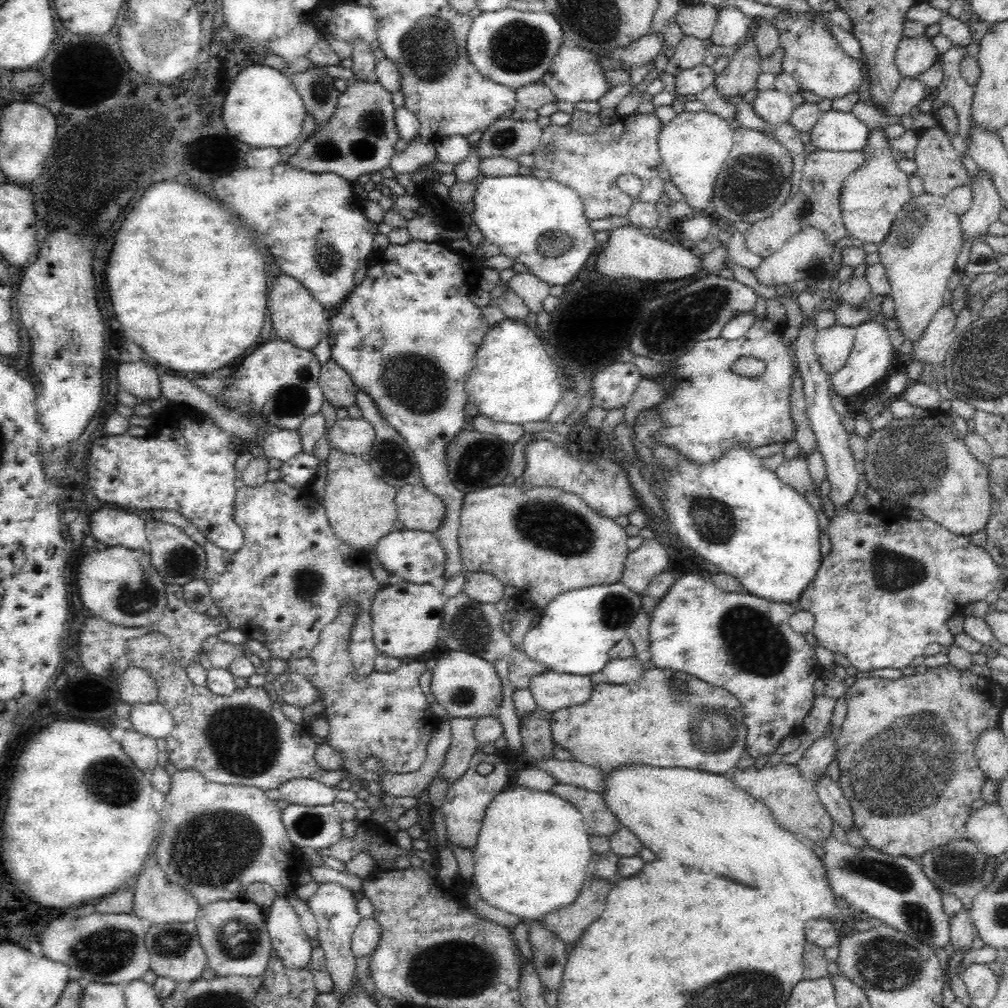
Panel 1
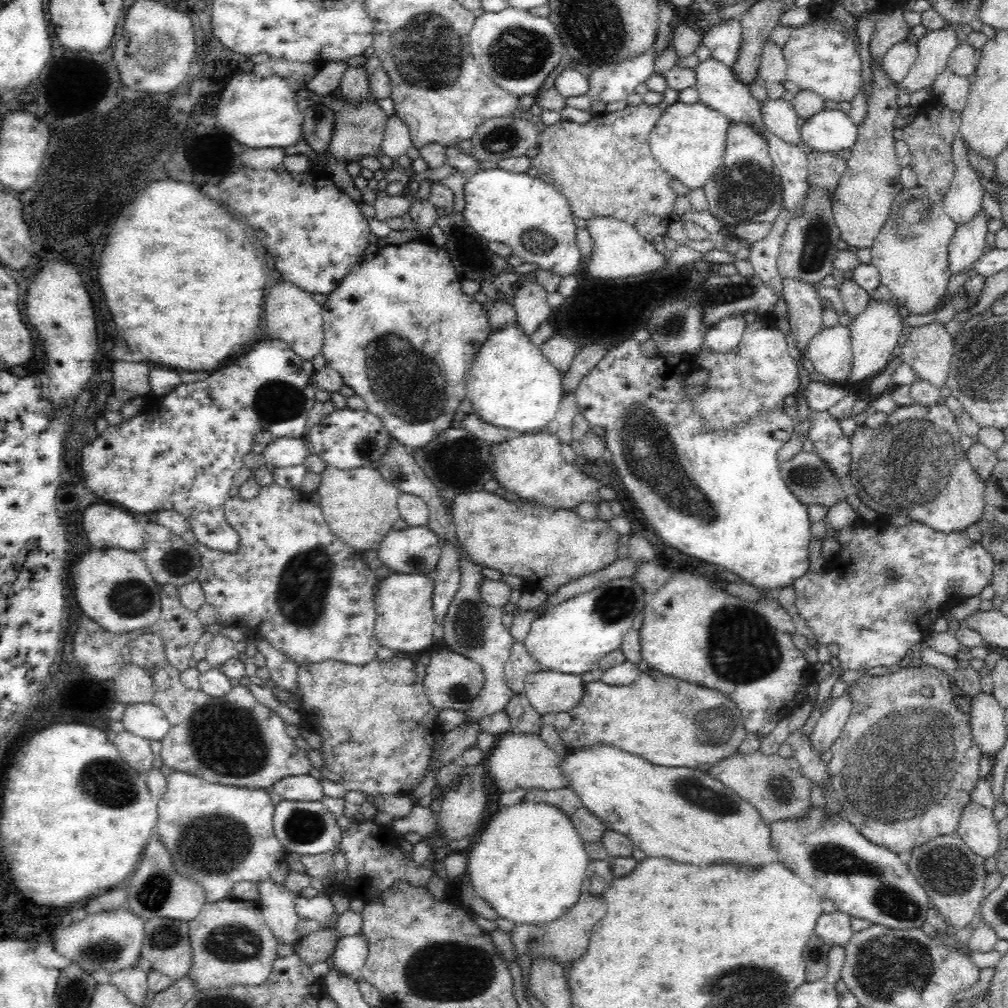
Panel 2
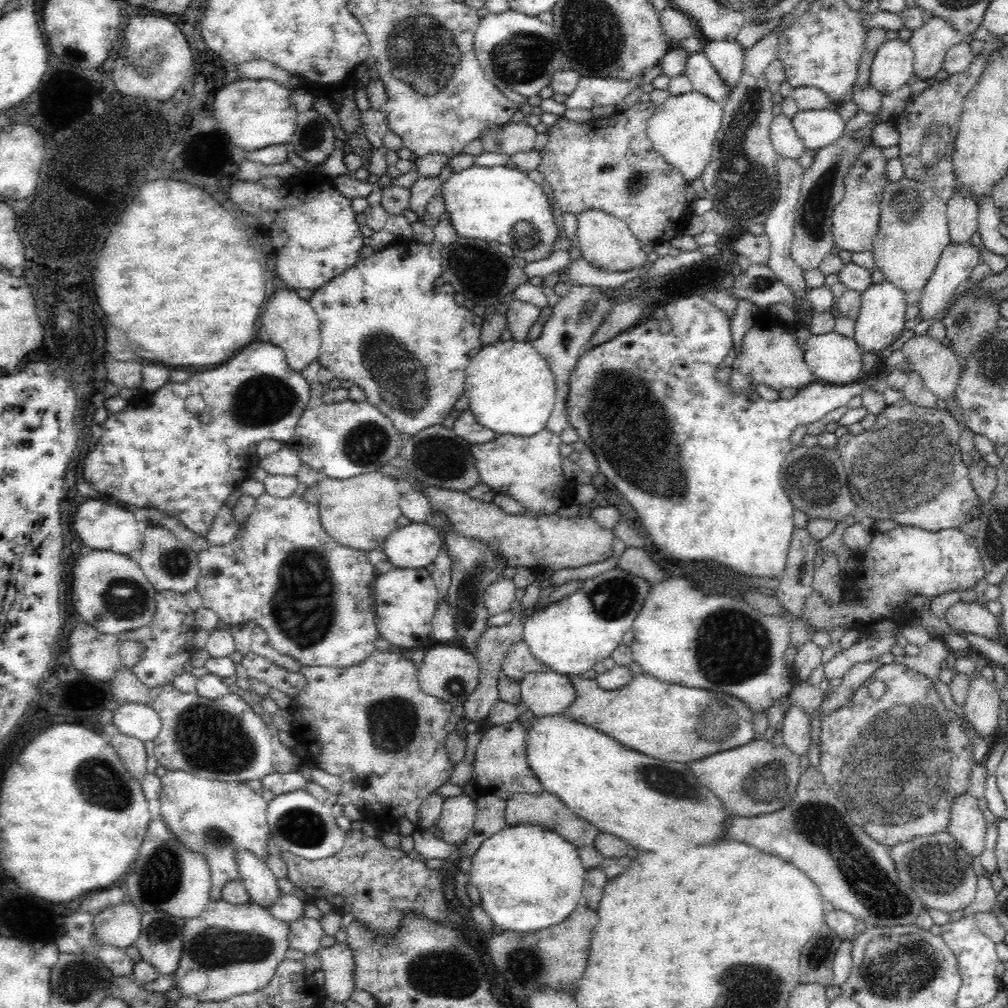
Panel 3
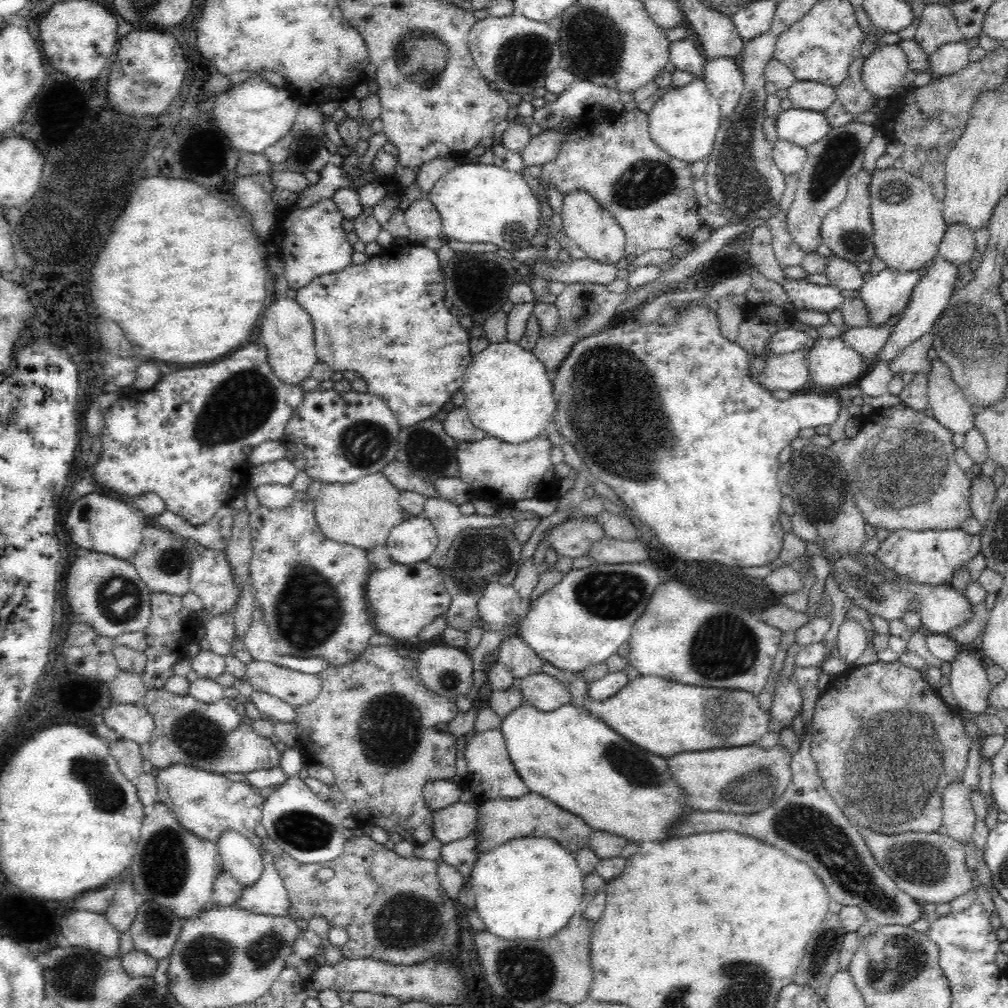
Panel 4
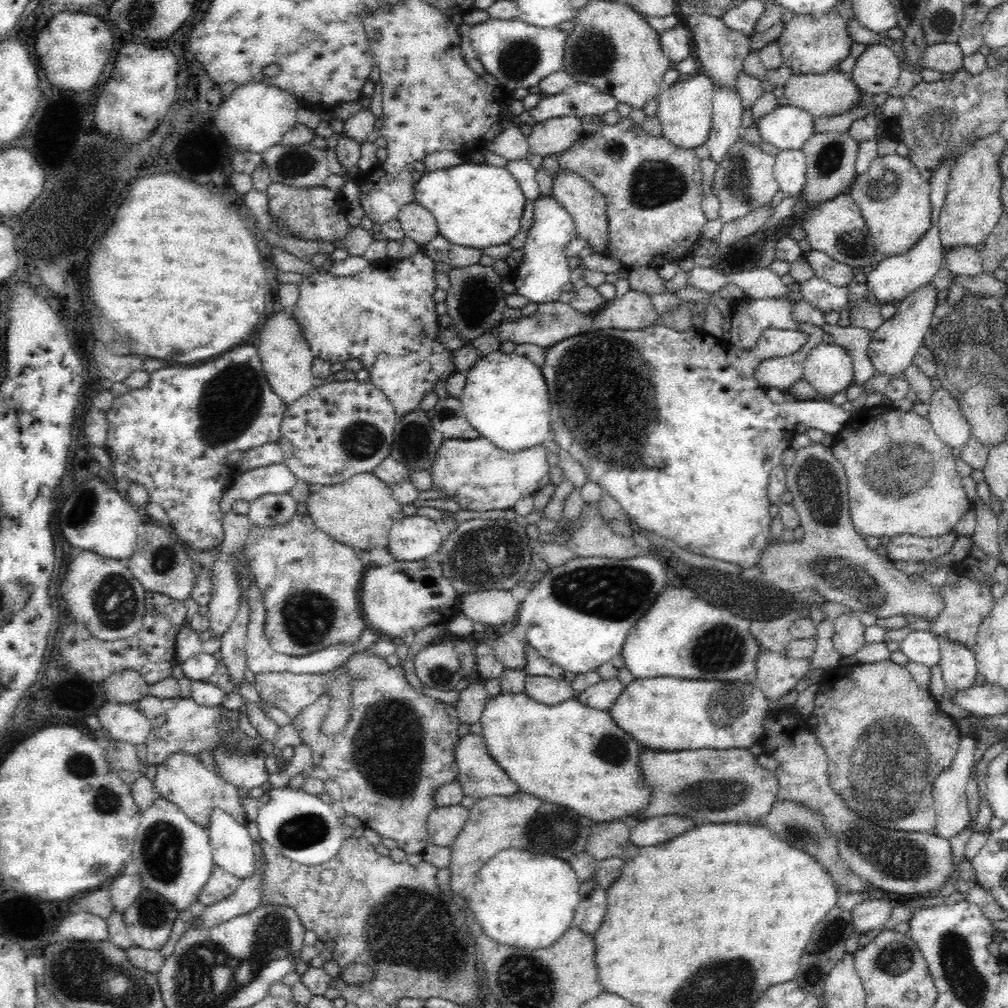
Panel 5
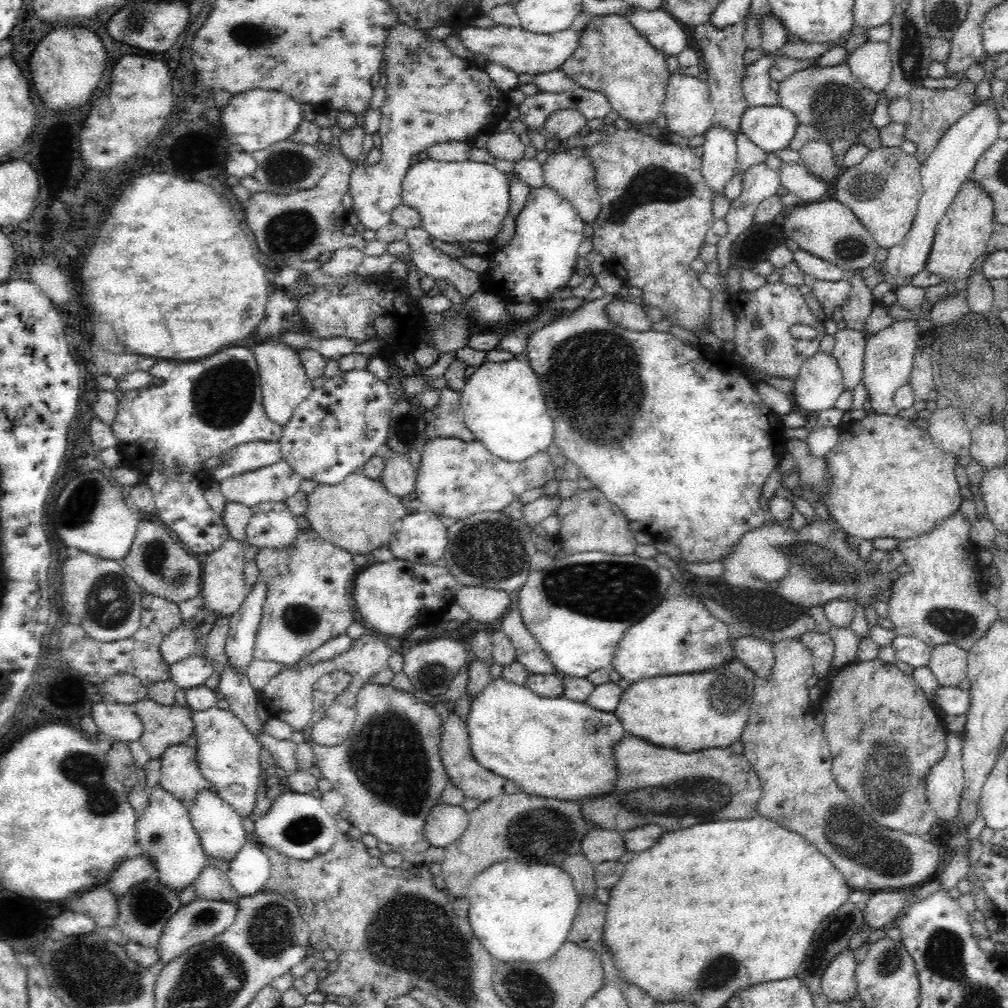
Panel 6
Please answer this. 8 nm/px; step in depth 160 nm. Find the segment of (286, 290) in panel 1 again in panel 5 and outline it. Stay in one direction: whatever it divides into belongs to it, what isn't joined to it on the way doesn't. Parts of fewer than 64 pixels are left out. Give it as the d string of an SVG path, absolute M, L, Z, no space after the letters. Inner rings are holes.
M276 312L268 318L260 330L260 344L257 352L261 361L268 384L272 391L280 397L280 401L288 406L298 398L312 390L311 363L313 360L310 345L300 331L299 323L292 312Z

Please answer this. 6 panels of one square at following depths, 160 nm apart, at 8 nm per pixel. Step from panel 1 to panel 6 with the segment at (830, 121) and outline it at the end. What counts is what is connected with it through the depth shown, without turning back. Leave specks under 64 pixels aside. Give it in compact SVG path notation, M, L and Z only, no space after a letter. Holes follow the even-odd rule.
M749 106L740 116L739 129L752 143L772 153L792 140L798 126L796 115L782 106Z

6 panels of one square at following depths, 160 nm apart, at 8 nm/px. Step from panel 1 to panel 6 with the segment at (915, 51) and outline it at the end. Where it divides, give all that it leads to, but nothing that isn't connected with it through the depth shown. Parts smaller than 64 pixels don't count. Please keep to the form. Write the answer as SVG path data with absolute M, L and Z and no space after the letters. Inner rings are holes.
M866 41L849 56L852 74L868 89L880 94L890 79L888 43Z

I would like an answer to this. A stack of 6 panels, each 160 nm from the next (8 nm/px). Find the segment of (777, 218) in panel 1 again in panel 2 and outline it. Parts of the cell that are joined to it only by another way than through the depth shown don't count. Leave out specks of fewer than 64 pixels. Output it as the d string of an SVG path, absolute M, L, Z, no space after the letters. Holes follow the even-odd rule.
M808 151L808 184L835 190L840 176L846 170L846 159L834 157L832 153L820 151Z

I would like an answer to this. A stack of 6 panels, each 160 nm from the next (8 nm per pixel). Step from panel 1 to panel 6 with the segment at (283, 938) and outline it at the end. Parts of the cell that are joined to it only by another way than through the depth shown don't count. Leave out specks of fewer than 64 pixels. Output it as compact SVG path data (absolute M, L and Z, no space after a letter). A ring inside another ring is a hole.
M202 789L196 794L193 802L186 805L192 827L196 830L201 846L206 854L218 860L230 862L234 854L247 842L247 832L242 825L242 817L236 813L232 806L213 789Z

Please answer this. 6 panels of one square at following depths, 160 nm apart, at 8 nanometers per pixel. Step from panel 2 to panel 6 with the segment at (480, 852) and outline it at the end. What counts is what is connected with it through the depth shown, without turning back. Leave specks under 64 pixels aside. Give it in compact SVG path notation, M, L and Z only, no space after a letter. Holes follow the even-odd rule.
M512 860L495 862L494 865L489 866L486 870L483 870L478 876L475 876L472 879L472 882L469 886L469 891L466 896L469 901L469 910L467 913L467 919L470 923L470 928L474 937L480 941L480 944L488 950L490 956L494 958L495 962L499 963L508 963L508 962L542 962L551 959L560 947L567 941L574 917L577 914L577 909L579 906L579 896L576 894L576 889L572 884L572 879L568 876L568 873L562 870L561 865L551 865L548 863L538 864L526 864L521 862L516 862Z

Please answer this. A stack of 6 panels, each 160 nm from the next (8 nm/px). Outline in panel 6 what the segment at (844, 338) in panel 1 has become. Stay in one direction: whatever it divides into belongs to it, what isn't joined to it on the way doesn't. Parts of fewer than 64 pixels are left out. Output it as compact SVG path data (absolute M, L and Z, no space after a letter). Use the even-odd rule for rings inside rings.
M818 352L800 368L790 395L796 412L816 415L833 408L844 389L838 362L831 355Z

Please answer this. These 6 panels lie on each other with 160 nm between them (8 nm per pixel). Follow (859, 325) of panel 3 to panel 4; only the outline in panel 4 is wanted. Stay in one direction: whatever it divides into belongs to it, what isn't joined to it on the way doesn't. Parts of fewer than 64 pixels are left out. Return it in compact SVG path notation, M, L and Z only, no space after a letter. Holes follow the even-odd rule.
M932 260L907 273L886 267L863 281L860 297L866 303L872 327L884 327L886 320L906 309L916 284L931 264Z

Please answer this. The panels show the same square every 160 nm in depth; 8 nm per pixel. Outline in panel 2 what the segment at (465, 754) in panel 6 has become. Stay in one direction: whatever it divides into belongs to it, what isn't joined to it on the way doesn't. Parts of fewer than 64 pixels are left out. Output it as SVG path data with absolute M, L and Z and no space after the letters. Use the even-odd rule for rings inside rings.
M511 730L496 736L488 758L487 774L490 775L494 786L500 793L512 792L516 789L544 789L552 790L567 788L569 783L565 776L561 776L558 756L550 749L538 734L520 732L516 734Z

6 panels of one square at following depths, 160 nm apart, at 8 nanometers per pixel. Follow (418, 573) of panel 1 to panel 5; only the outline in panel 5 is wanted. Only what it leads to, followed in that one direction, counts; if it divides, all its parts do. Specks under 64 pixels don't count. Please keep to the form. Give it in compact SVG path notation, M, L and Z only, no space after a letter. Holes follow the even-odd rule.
M417 513L396 521L391 526L387 546L395 560L414 561L433 557L443 543L436 523Z

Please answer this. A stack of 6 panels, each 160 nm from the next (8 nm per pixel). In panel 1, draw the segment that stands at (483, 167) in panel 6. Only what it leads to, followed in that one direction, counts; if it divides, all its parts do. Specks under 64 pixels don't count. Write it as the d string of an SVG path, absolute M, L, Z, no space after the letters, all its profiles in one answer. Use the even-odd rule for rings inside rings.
M520 173L512 176L486 176L477 184L471 200L475 204L470 214L473 224L484 238L499 246L502 254L525 264L530 273L550 286L566 286L572 282L572 278L580 272L580 268L586 264L586 259L597 246L578 193L551 177L538 179L533 175L524 176Z

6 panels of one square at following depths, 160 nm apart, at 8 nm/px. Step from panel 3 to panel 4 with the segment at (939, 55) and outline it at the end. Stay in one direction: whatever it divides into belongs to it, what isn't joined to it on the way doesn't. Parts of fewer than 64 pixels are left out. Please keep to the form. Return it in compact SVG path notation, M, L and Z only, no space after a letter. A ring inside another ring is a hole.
M924 2L916 28L914 39L926 54L932 54L939 45L964 39L952 11L939 2Z

